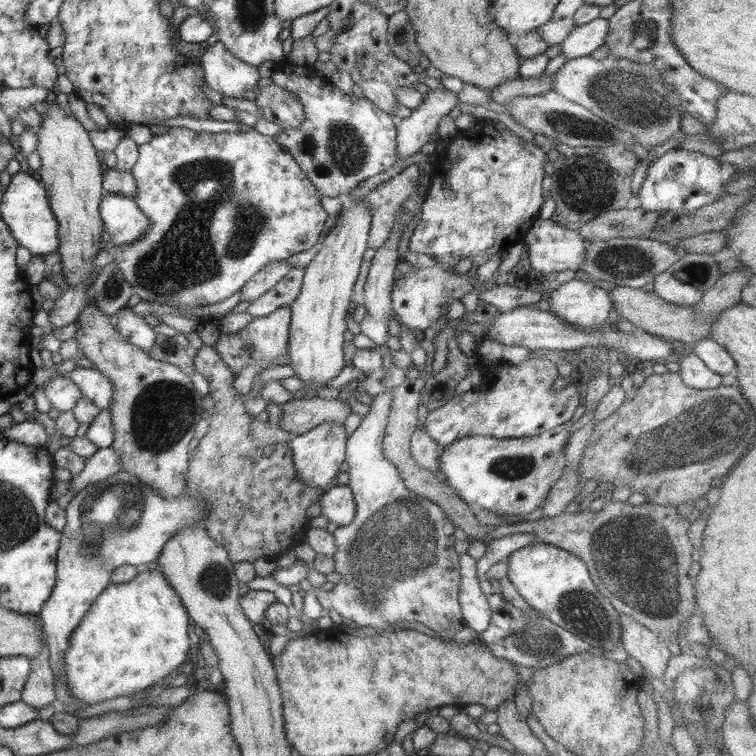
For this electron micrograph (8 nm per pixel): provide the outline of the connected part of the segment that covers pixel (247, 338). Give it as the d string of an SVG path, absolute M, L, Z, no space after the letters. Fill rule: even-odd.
M283 307L262 318L255 318L235 334L220 333L214 348L217 357L234 373L239 373L249 360L261 360L266 368L272 367L274 360L286 355L288 342L288 326L290 322L290 307Z

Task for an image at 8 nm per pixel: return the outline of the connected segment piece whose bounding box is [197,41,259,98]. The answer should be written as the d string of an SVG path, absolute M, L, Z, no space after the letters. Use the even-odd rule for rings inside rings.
M222 42L209 45L197 59L203 71L202 80L222 97L239 98L243 90L257 88L258 70L235 58Z

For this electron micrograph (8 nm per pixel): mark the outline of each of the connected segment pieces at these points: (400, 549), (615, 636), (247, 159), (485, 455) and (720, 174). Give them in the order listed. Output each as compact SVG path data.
M392 389L383 390L383 392L377 393L372 397L372 401L369 403L369 412L365 414L365 418L361 418L361 422L350 432L350 435L346 438L346 447L344 450L344 460L347 462L348 469L348 483L346 484L351 491L355 512L350 523L347 526L340 526L332 532L335 543L335 554L333 554L334 571L340 576L334 587L323 593L318 593L318 603L321 605L322 612L327 614L330 610L335 610L345 623L349 623L354 626L369 626L378 630L395 630L403 629L397 624L398 622L419 622L433 630L441 638L451 639L455 632L463 630L465 624L462 620L462 612L460 611L460 604L458 603L458 588L460 585L460 564L458 562L459 555L456 554L453 547L455 540L453 536L454 525L446 517L446 514L437 506L434 502L427 500L424 496L419 496L404 487L403 481L399 478L398 472L395 467L383 458L382 455L382 438L384 435L384 428L387 425L387 416L389 415L389 406L392 400Z
M530 542L522 548L515 550L506 559L506 579L516 588L518 595L529 606L543 615L549 622L572 632L589 647L597 646L603 650L611 651L615 655L621 654L620 624L618 612L609 604L609 601L596 590L586 569L585 563L580 558L571 555L565 550L551 546L547 543Z
M169 127L162 134L151 135L147 143L138 146L138 157L130 168L131 176L135 179L134 201L137 208L147 217L148 227L143 238L135 239L126 245L107 246L99 251L93 258L93 268L101 269L107 263L115 263L121 271L121 276L129 284L132 294L138 296L141 301L156 305L187 305L197 307L212 305L221 302L235 294L243 287L259 270L269 265L272 261L289 258L292 254L303 252L313 247L319 232L323 230L323 223L327 213L321 208L316 188L307 180L305 173L297 166L290 154L287 154L271 136L263 136L255 129L240 133L208 133L206 131L195 132L187 128Z
M575 410L573 418L560 426L546 430L537 436L518 439L496 439L485 435L463 435L442 448L438 458L438 470L443 481L454 488L456 495L472 509L485 508L513 520L519 515L530 513L539 506L552 485L561 475L566 464L563 446L569 440L568 430L579 416Z
M671 149L649 164L635 196L639 200L639 208L645 213L670 215L679 209L689 212L709 204L721 195L721 187L733 180L735 170L737 169L730 162L719 162L718 158L705 156L697 151Z

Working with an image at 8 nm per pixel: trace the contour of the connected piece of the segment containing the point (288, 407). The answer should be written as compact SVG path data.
M319 397L287 399L279 405L281 418L275 426L296 436L311 430L323 422L339 422L344 424L345 418L351 414L347 402L332 398L325 400Z

